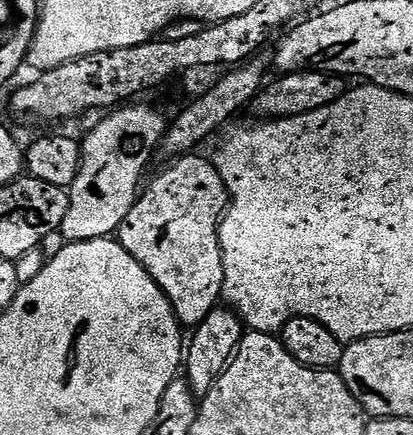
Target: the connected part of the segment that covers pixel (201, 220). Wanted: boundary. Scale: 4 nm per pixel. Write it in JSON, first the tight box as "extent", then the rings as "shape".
{"extent":[118,156,228,328],"shape":[[[180,156],[173,166],[168,166],[152,183],[143,187],[136,203],[130,208],[126,220],[120,225],[118,241],[158,284],[168,298],[181,327],[195,328],[206,316],[217,309],[224,292],[224,269],[220,251],[220,221],[228,208],[228,193],[218,176],[215,165],[197,156]]]}

